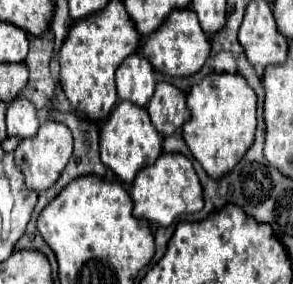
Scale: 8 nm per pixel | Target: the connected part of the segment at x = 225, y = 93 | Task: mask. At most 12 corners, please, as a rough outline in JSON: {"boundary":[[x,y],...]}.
{"boundary":[[238,73],[188,93],[182,137],[212,179],[246,155],[256,93]]}

